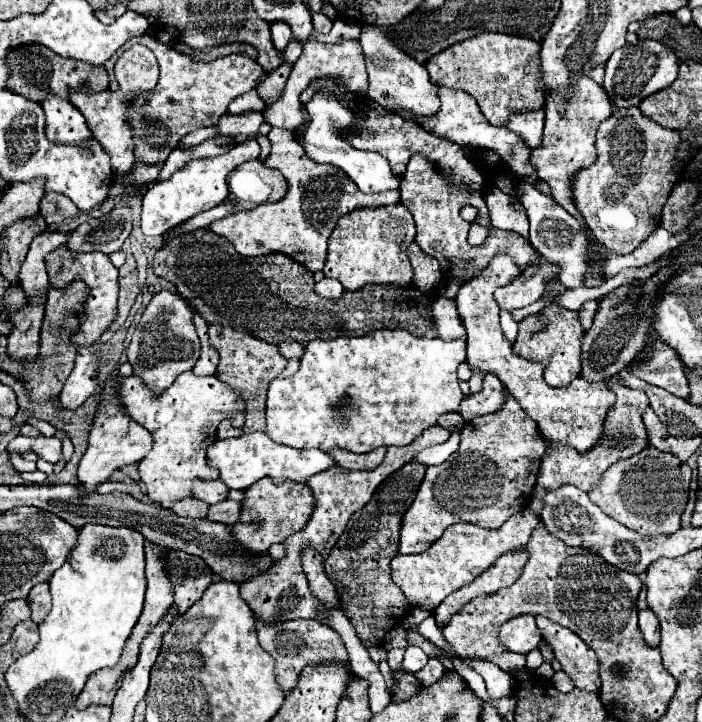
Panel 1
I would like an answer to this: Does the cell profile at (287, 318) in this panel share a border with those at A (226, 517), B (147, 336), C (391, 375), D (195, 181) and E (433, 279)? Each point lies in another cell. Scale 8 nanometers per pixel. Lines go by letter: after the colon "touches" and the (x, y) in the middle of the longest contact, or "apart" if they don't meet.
A: apart
B: touches (185, 300)
C: touches (369, 332)
D: touches (170, 229)
E: touches (421, 290)

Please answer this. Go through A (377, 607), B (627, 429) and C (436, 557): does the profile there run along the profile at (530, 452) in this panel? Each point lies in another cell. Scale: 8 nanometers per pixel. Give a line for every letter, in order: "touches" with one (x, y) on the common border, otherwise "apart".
A: touches (405, 510)
B: touches (539, 464)
C: touches (466, 522)

